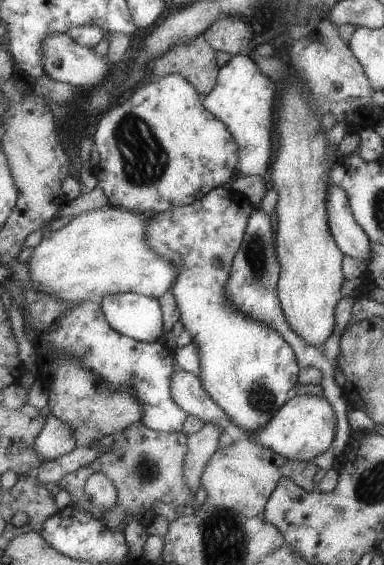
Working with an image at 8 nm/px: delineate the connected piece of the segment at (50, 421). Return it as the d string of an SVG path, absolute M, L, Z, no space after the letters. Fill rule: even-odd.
M50 415L34 438L33 448L42 461L49 461L70 452L76 446L75 442L69 425Z

